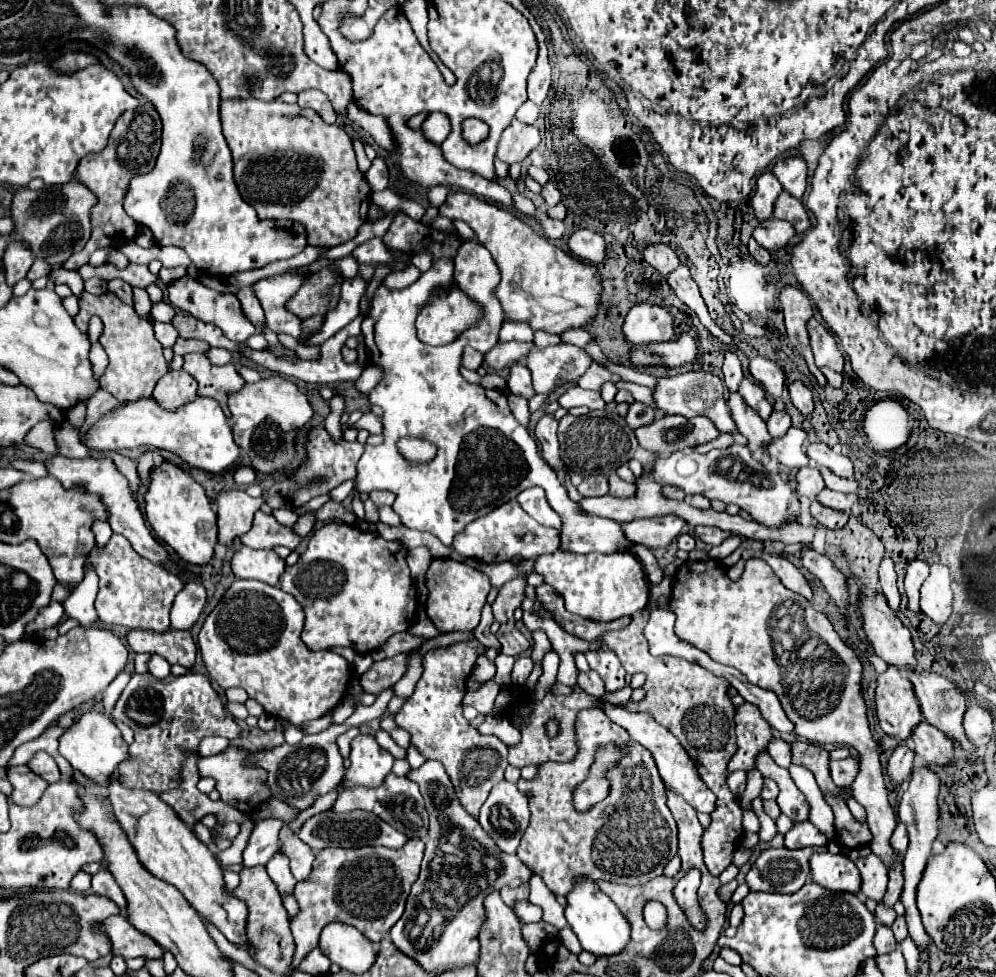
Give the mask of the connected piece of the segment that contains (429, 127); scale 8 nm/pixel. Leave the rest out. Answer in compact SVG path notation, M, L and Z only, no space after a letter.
M431 113L423 121L421 131L423 131L427 141L433 141L435 145L441 145L445 141L445 137L449 135L449 117L443 115L443 113Z

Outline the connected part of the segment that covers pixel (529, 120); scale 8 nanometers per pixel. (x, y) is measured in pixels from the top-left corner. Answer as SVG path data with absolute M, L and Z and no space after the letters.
M525 101L519 107L517 115L515 115L515 119L521 121L521 123L525 123L525 125L533 125L537 121L537 117L539 117L539 107L533 101Z

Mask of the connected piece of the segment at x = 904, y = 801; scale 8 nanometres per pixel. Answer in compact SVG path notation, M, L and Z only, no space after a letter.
M917 765L913 767L913 773L911 773L911 779L909 779L909 785L901 797L901 803L897 807L897 817L899 821L903 821L909 829L909 849L905 853L905 859L903 859L903 877L905 877L905 885L903 885L903 893L901 893L901 903L905 905L905 917L907 917L907 925L909 925L909 935L913 937L915 945L921 949L921 951L927 951L931 939L929 935L925 933L923 929L923 923L921 923L921 915L919 915L919 909L915 905L915 889L923 877L923 871L927 867L927 859L931 855L931 843L935 841L937 837L937 795L939 795L939 787L941 787L941 779L935 771L931 771L927 765Z

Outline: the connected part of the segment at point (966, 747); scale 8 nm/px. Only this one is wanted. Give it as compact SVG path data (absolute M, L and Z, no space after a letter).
M909 669L909 681L915 687L915 697L919 701L921 707L921 715L925 717L927 723L935 725L937 729L945 731L945 735L953 741L959 741L963 751L969 755L969 761L977 759L977 751L975 747L965 739L965 733L961 733L961 721L963 721L963 709L965 709L965 695L959 691L959 687L951 681L947 681L945 677L941 677L939 673L923 673L919 669Z

